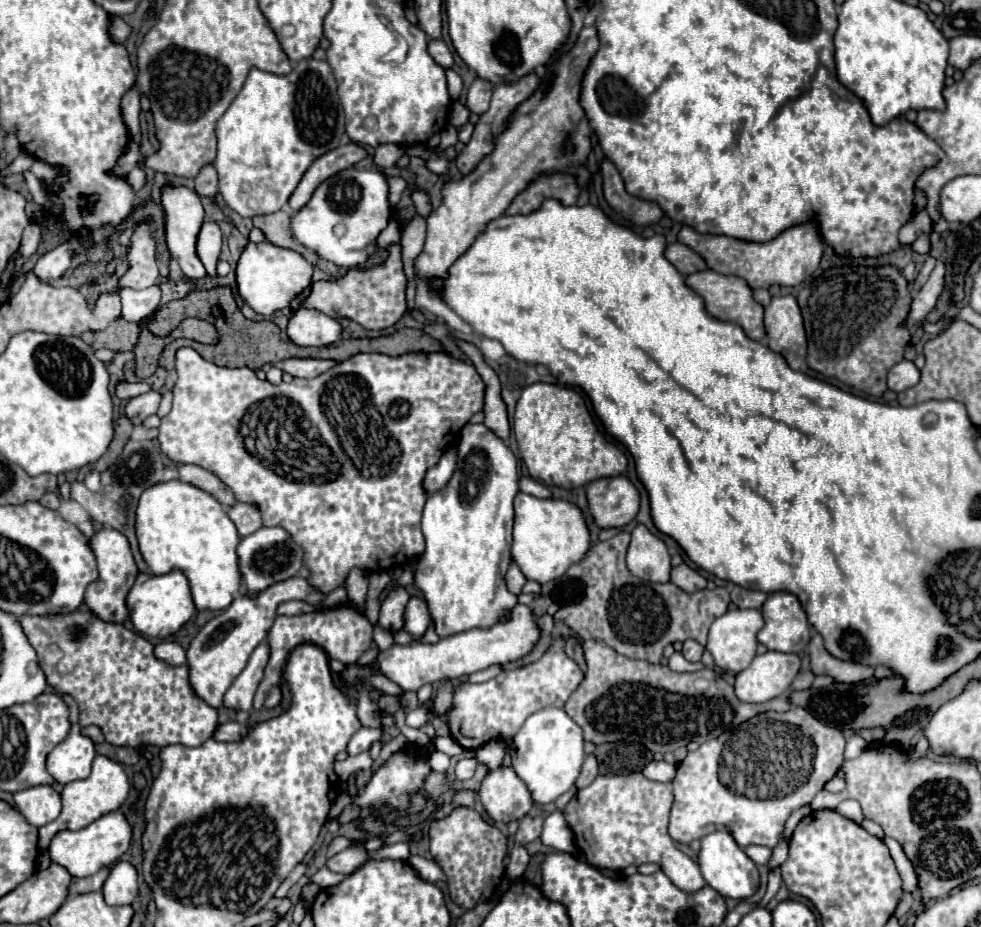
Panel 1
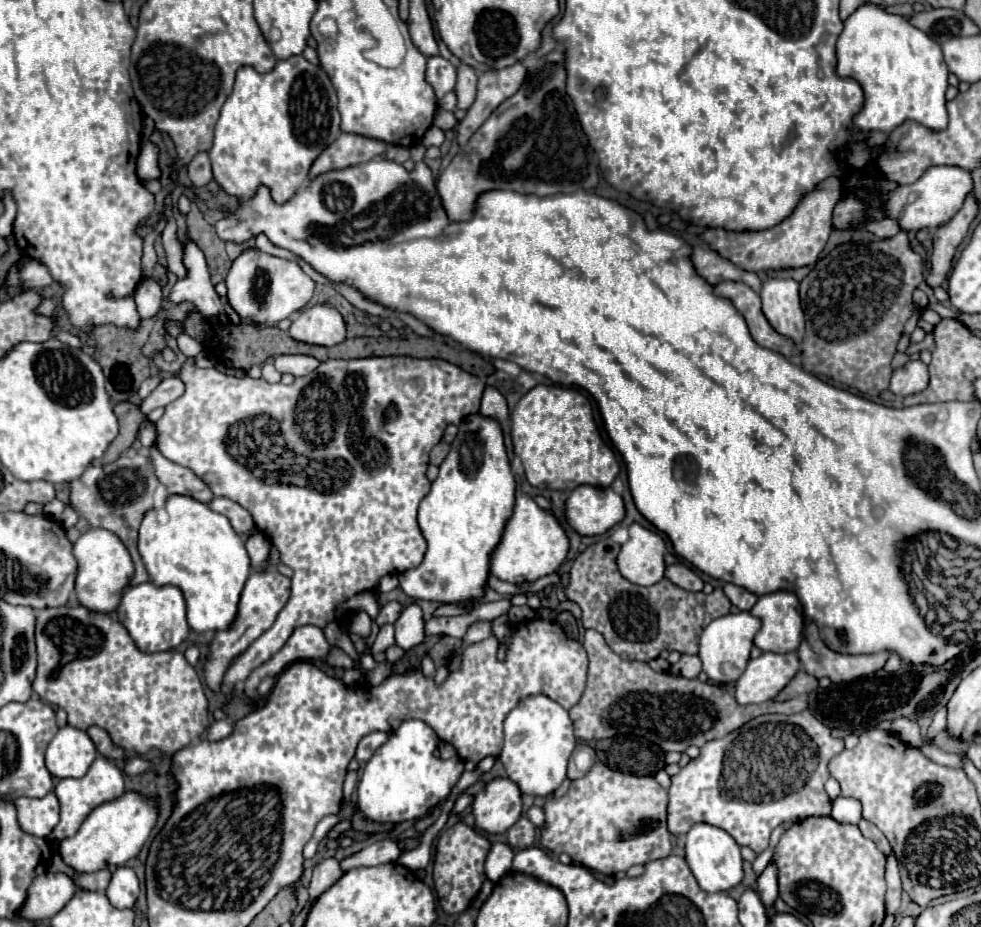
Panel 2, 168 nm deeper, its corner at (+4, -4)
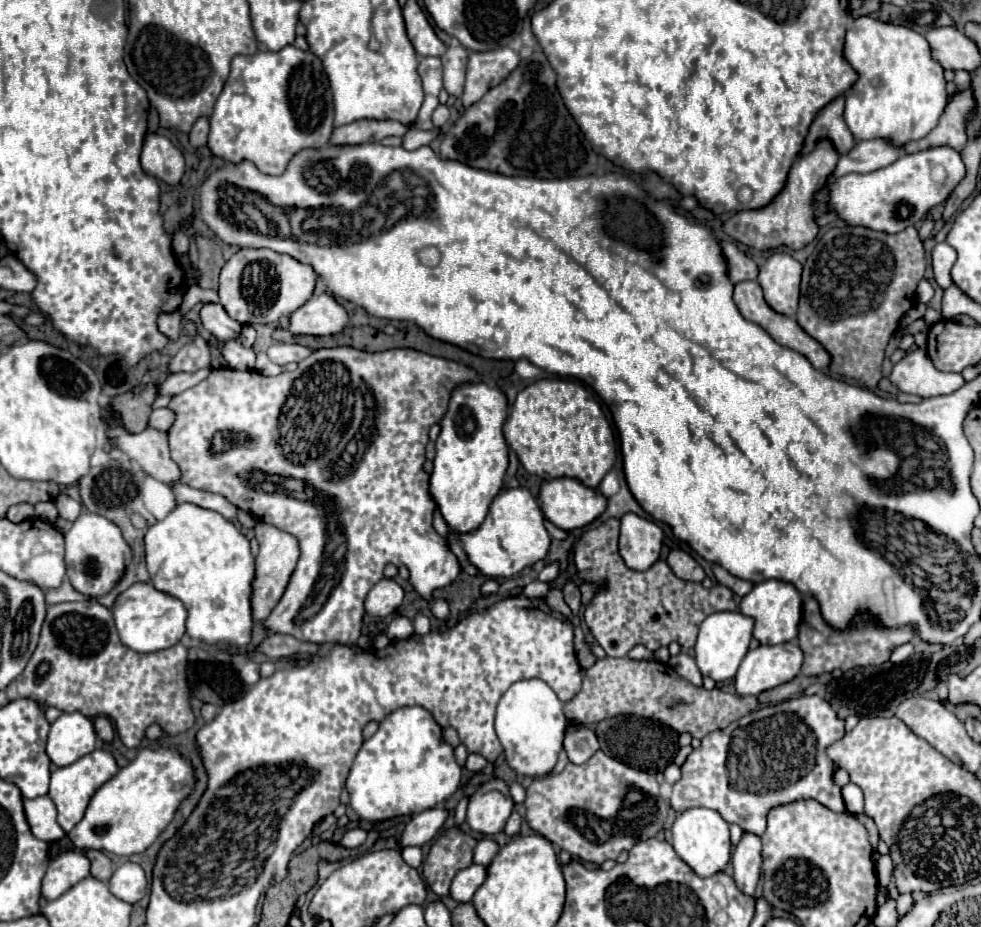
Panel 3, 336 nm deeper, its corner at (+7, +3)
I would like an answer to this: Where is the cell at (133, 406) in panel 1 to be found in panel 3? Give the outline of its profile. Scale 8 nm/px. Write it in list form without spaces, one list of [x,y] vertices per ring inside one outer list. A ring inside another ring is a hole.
[[[203,368],[203,370],[197,370],[193,374],[187,374],[187,372],[179,372],[179,374],[169,374],[161,384],[159,384],[159,394],[161,396],[175,396],[175,394],[181,394],[183,390],[199,384],[207,374],[209,374],[211,368]]]

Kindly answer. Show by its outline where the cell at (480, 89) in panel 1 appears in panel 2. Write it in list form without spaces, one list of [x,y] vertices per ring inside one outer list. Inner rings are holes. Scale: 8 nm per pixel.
[[[460,65],[456,73],[458,73],[458,79],[456,79],[454,93],[458,97],[458,109],[466,111],[474,103],[474,99],[476,99],[476,81],[478,81],[478,75],[468,65]]]

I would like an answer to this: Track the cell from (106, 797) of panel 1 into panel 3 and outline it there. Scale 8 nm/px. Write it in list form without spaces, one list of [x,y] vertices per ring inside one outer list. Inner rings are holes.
[[[95,750],[89,756],[83,756],[81,760],[77,760],[71,766],[63,766],[63,768],[55,768],[55,772],[51,774],[51,784],[49,784],[49,796],[57,806],[57,822],[65,832],[71,832],[73,826],[81,820],[91,796],[107,782],[111,780],[115,774],[119,772],[115,758],[105,752],[105,750]]]

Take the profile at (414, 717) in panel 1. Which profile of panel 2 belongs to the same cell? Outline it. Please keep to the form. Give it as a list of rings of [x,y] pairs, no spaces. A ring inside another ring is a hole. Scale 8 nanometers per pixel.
[[[418,719],[404,721],[396,731],[390,733],[388,741],[362,767],[360,781],[356,787],[358,809],[376,823],[402,823],[402,821],[412,821],[412,819],[424,817],[438,803],[442,803],[450,795],[452,787],[458,783],[460,775],[464,773],[464,761],[462,759],[446,759],[444,761],[444,759],[436,757],[434,751],[438,747],[438,743],[440,743],[438,735],[424,721],[418,721]]]

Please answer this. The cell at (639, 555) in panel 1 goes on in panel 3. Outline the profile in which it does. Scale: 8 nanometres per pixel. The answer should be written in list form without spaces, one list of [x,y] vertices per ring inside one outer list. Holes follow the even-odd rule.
[[[625,514],[621,518],[621,536],[619,536],[619,554],[627,568],[635,572],[649,570],[661,554],[663,530],[637,514]]]

